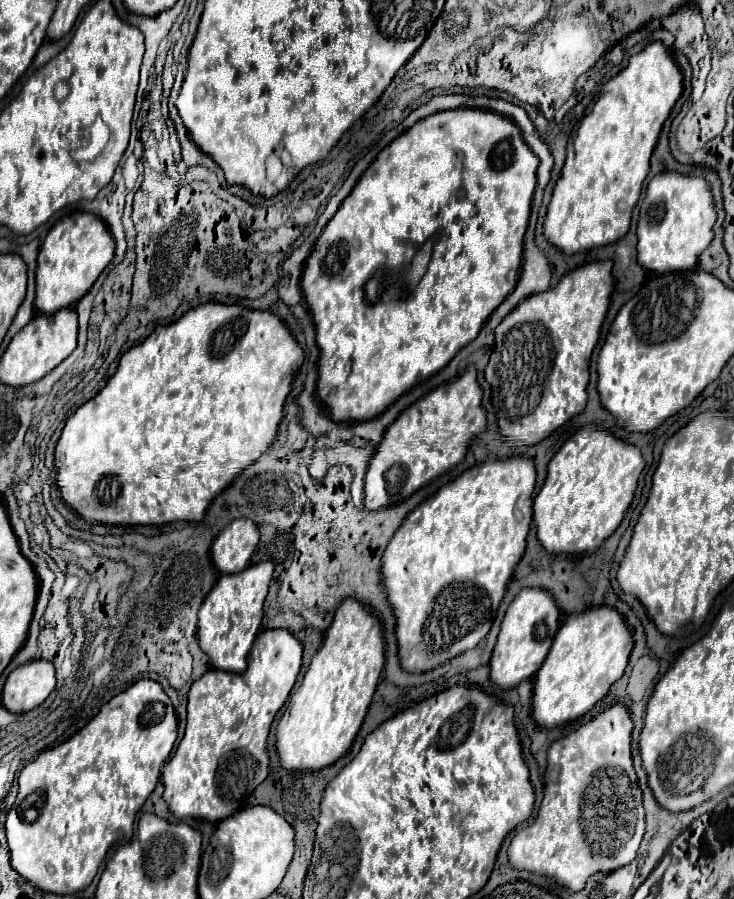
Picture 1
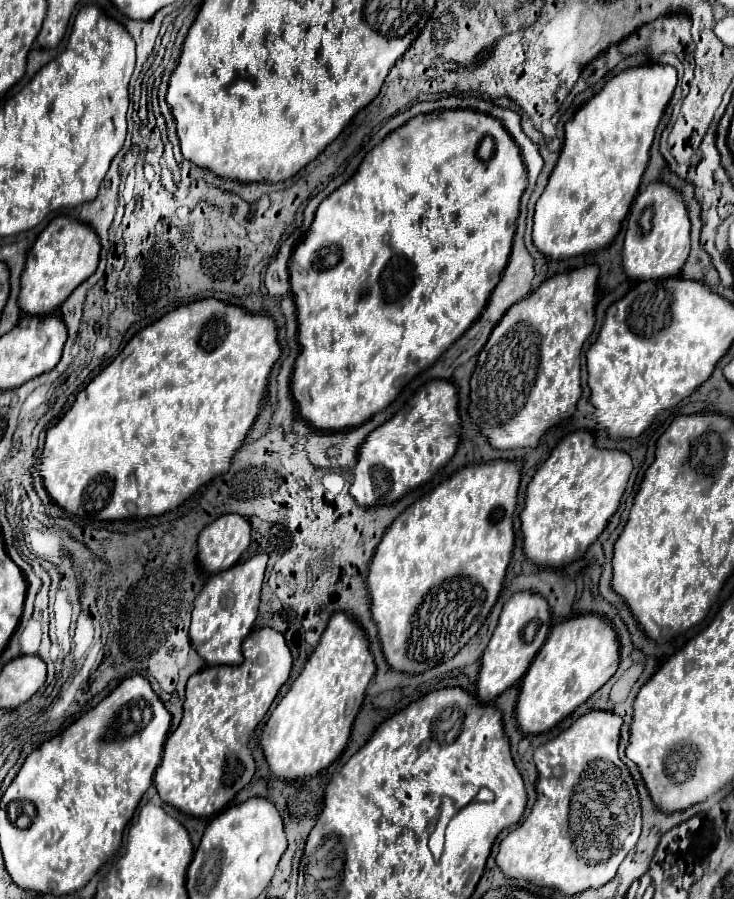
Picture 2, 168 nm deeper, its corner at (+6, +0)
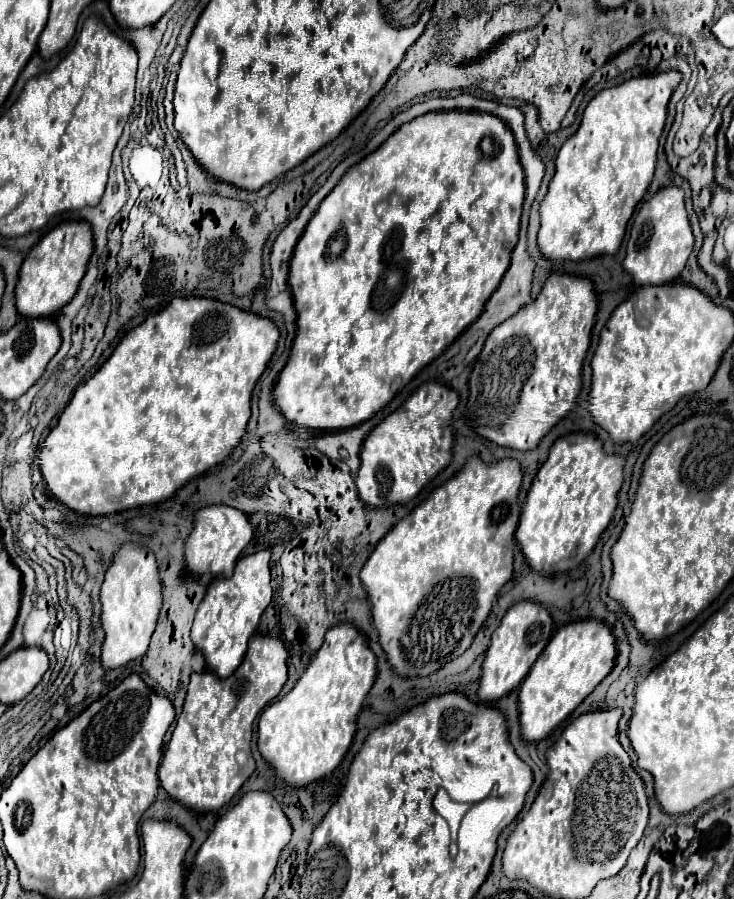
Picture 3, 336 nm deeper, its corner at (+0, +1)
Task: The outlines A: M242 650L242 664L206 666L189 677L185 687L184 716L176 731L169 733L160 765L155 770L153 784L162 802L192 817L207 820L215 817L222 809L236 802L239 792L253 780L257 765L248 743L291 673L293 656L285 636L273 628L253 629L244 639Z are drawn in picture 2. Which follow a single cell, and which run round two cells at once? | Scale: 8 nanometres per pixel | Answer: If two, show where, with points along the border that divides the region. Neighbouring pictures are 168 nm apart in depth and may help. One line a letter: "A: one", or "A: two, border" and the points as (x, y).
A: one

